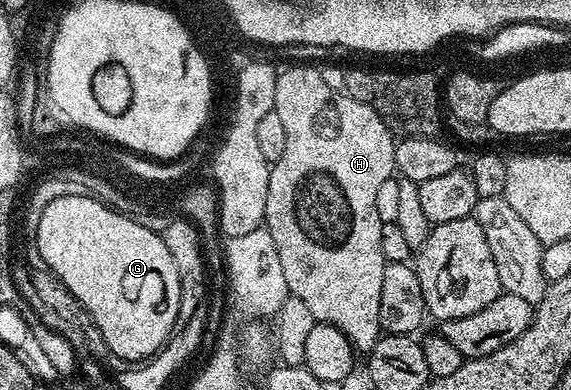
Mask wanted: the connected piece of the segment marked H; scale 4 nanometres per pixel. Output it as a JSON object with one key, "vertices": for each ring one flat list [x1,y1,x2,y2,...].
{"vertices":[[291,65,280,72,275,78,275,107,273,110,285,127,285,151,281,159,270,166,269,187,265,199,265,215,263,220,266,229,273,235,273,243,277,243,277,255,281,255,281,271,285,271,287,292,292,297,301,299,313,311,316,322,332,325,344,333,360,354,366,355,379,342,379,308,381,307,381,275,383,274,383,252,381,251,381,227,383,220,377,215,377,190,381,183,395,173,395,143,396,138,374,105,366,101,358,101,348,93,338,93,322,78,320,70,311,65]]}

